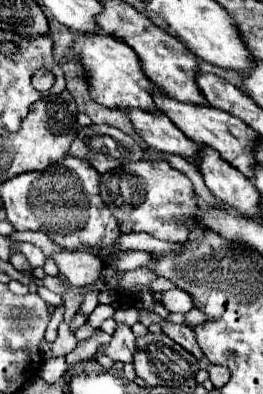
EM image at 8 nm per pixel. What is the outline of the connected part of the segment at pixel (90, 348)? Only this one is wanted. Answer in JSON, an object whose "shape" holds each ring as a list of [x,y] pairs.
{"shape":[[[96,332],[92,338],[78,342],[78,346],[76,346],[70,354],[66,354],[66,358],[72,358],[72,364],[78,364],[78,362],[82,362],[82,360],[90,360],[90,358],[94,358],[98,346],[111,339],[112,335],[110,334]]]}

